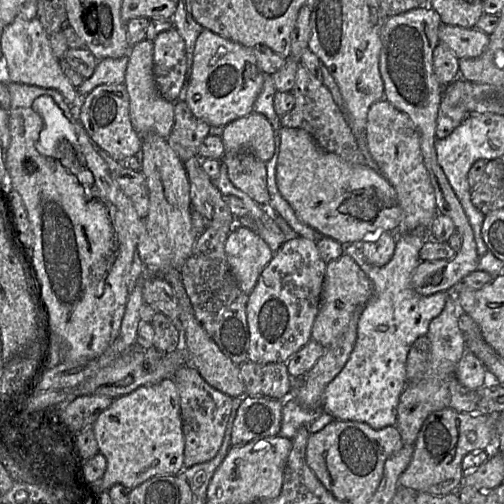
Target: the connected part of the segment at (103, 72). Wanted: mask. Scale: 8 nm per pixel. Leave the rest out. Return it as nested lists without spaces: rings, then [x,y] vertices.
[[[128,55],[121,58],[106,58],[98,61],[93,75],[76,88],[77,93],[86,96],[100,85],[123,84],[128,63]]]

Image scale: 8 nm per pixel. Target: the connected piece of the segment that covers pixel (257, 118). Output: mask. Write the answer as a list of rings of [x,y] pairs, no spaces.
[[[256,112],[236,119],[224,127],[221,136],[225,151],[250,151],[266,163],[275,151],[275,133],[268,119]]]

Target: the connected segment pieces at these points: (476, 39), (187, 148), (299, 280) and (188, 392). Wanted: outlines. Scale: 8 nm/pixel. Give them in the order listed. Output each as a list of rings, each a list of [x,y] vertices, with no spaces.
[[[442,24],[438,30],[440,43],[447,45],[460,59],[477,58],[487,49],[490,41],[488,34],[477,28],[462,28]]]
[[[185,101],[174,103],[175,122],[168,143],[184,163],[198,156],[201,143],[209,135],[210,125],[194,116]]]
[[[302,236],[286,240],[273,254],[248,296],[246,305],[250,333],[248,361],[259,364],[287,363],[293,354],[312,339],[312,326],[319,310],[326,266],[327,263],[322,260],[316,241]]]
[[[191,364],[180,367],[173,380],[180,396],[182,430],[185,439],[184,468],[204,463],[218,453],[232,410],[233,398],[209,385]]]

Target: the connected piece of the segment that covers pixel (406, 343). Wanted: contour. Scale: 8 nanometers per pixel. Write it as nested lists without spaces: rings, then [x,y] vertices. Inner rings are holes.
[[[418,227],[415,230],[399,234],[394,254],[384,266],[374,266],[366,262],[360,244],[342,244],[344,252],[350,255],[371,281],[373,293],[364,306],[357,326],[357,339],[353,351],[341,372],[327,385],[322,398],[323,412],[335,420],[355,421],[368,424],[375,430],[396,426],[397,407],[400,395],[406,384],[406,359],[414,341],[427,335],[430,322],[444,309],[450,292],[437,292],[424,296],[417,293],[411,284],[411,277],[421,261],[419,252],[428,238],[429,229]]]

